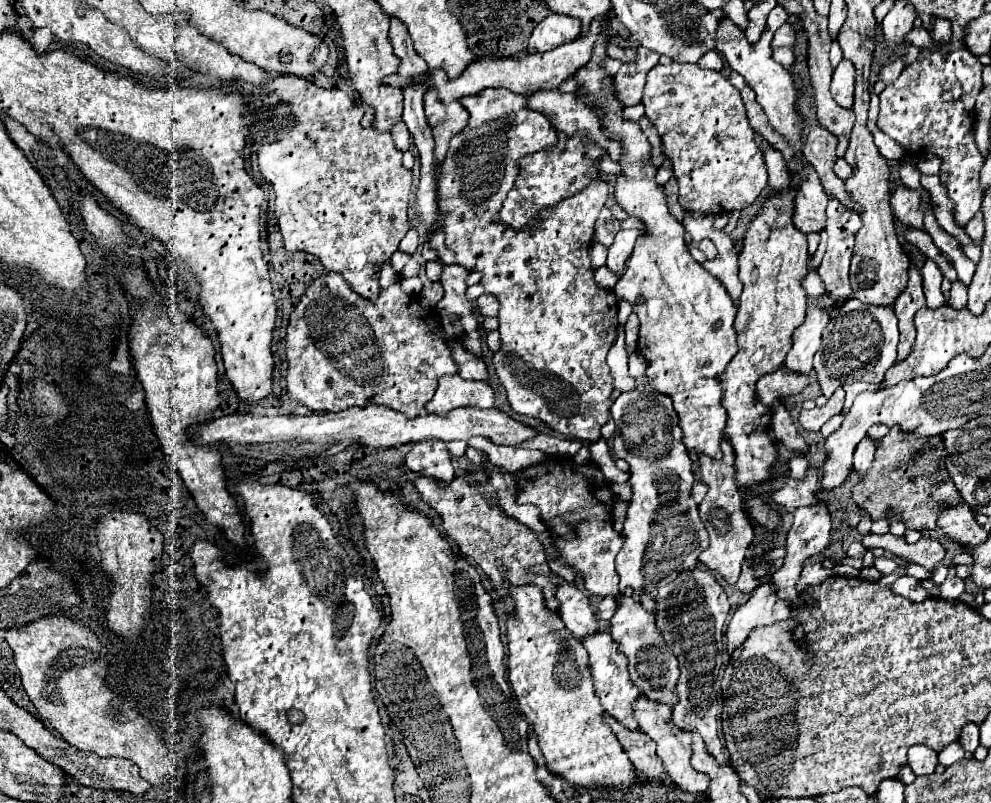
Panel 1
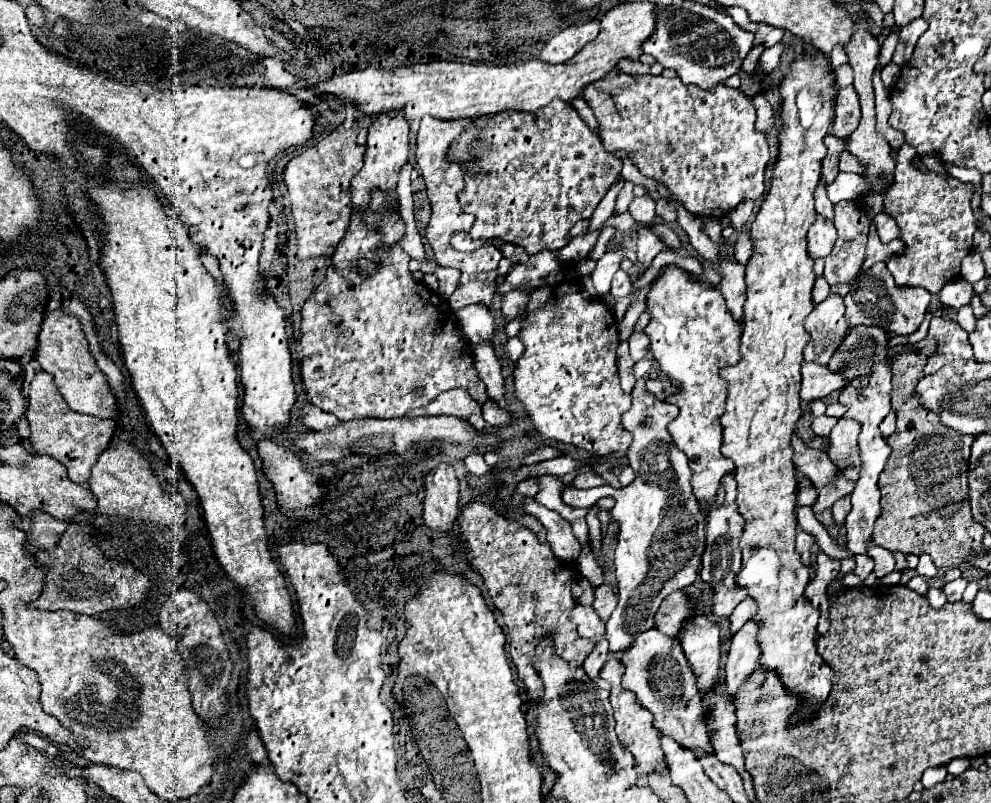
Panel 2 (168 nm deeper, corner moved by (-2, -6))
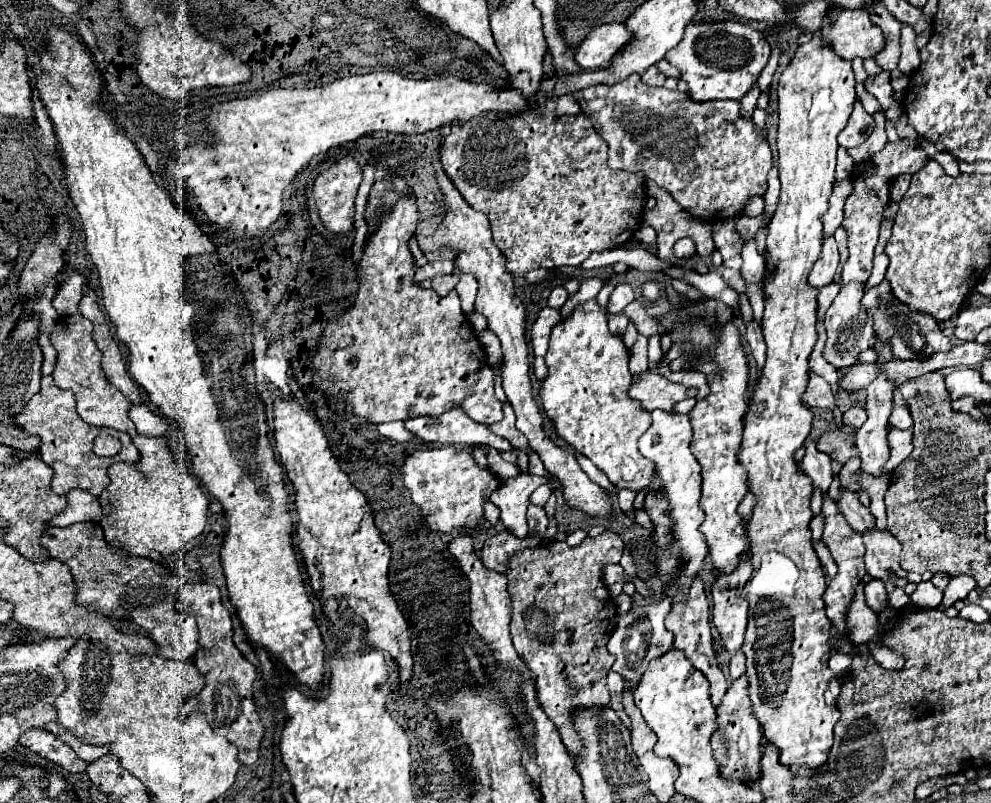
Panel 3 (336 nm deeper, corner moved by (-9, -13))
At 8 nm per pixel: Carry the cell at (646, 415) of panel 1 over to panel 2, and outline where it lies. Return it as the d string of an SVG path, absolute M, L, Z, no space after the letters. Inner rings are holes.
M644 379L636 381L632 391L632 407L622 415L622 427L632 433L634 441L626 451L628 465L636 471L636 479L628 487L614 489L610 487L608 497L616 499L614 509L610 509L610 517L620 523L620 537L614 551L614 569L618 579L618 605L606 623L606 639L610 643L610 651L624 651L632 643L632 635L654 627L652 617L660 607L662 599L674 591L696 581L696 571L700 567L700 559L706 547L706 511L702 511L700 501L692 493L690 477L692 471L688 467L688 459L682 451L676 449L672 435L668 433L668 425L676 419L676 405L670 405L650 393L644 385Z

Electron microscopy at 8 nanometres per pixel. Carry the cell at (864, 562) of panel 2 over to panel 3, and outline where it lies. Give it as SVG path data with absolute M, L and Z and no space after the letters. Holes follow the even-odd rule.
M871 580L869 584L865 584L865 602L875 614L889 608L889 596L887 596L885 584L879 580Z

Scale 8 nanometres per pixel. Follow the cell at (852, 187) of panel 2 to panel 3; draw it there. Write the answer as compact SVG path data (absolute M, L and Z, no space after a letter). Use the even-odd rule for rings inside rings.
M849 178L835 184L833 194L829 198L829 210L821 216L821 222L823 222L823 238L833 236L835 230L841 226L841 220L843 220L843 204L845 204L849 192L851 192L851 180Z

